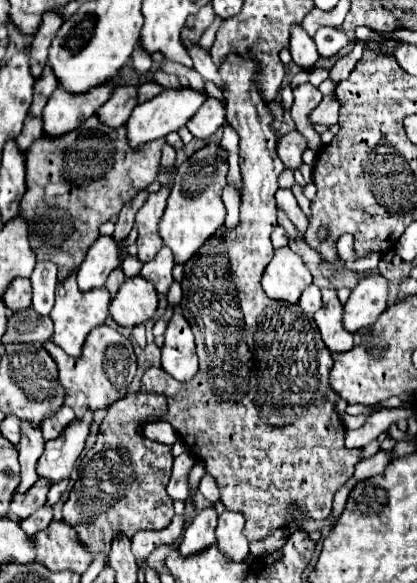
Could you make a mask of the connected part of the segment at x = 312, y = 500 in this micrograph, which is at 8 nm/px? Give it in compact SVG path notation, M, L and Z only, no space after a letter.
M229 52L219 64L219 76L223 80L223 96L227 102L227 122L241 138L241 218L233 230L221 226L219 232L215 232L185 264L185 276L181 280L183 300L179 306L195 334L199 372L189 382L159 386L163 370L159 370L159 366L149 366L141 378L139 392L163 394L167 398L167 412L161 420L169 422L175 432L181 434L179 440L191 450L193 458L201 460L205 470L211 472L225 508L245 514L245 538L249 542L259 542L285 524L287 504L305 508L313 520L327 518L333 494L353 476L363 448L345 448L345 426L335 410L339 394L329 384L333 358L313 316L297 304L271 300L261 288L261 274L273 256L269 236L277 224L277 178L285 170L275 154L277 138L273 130L273 112L255 82L255 78L261 76L261 64L255 58Z

